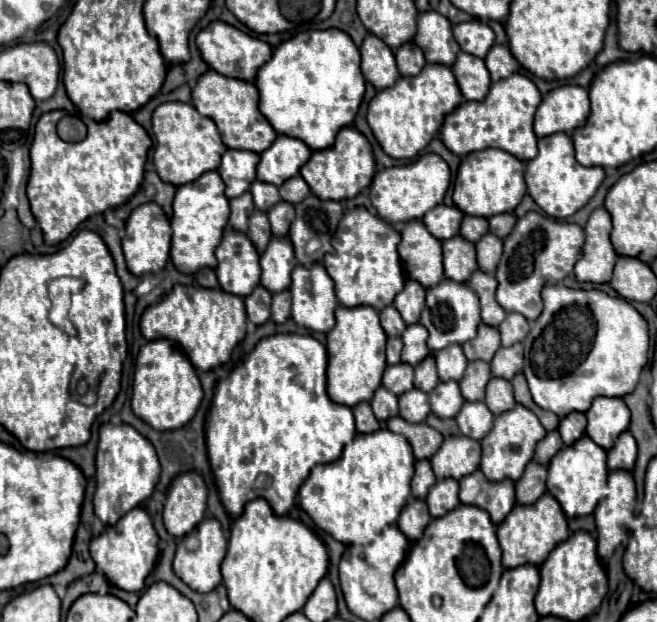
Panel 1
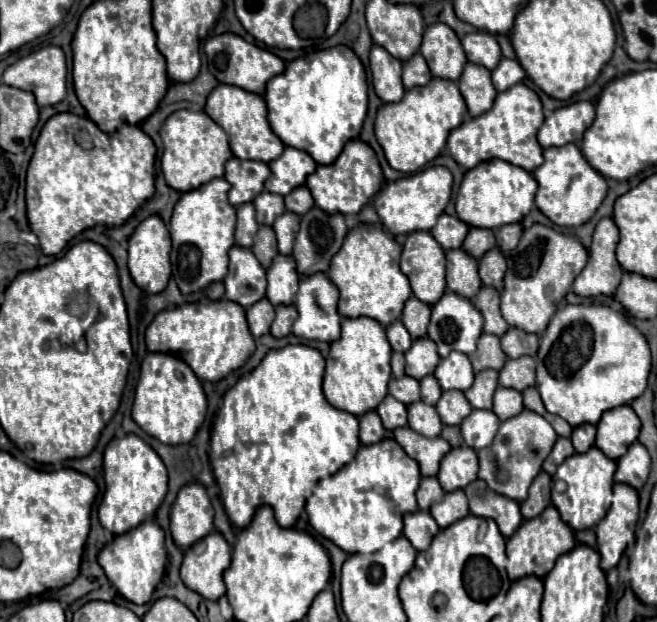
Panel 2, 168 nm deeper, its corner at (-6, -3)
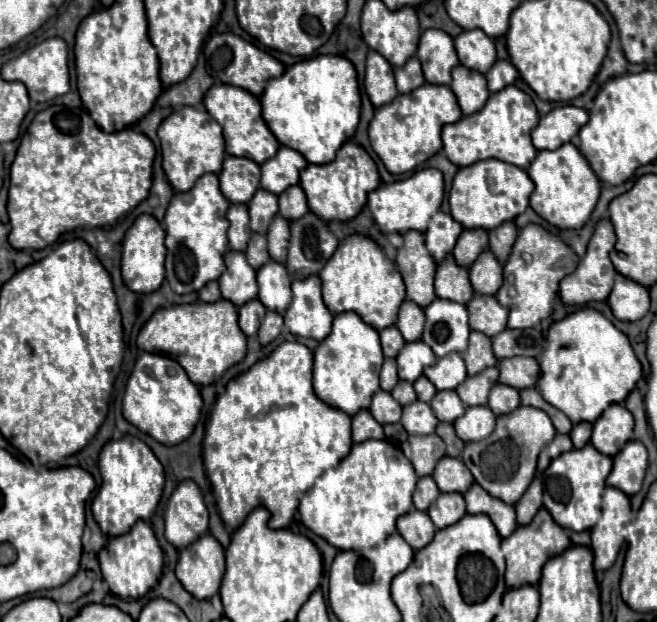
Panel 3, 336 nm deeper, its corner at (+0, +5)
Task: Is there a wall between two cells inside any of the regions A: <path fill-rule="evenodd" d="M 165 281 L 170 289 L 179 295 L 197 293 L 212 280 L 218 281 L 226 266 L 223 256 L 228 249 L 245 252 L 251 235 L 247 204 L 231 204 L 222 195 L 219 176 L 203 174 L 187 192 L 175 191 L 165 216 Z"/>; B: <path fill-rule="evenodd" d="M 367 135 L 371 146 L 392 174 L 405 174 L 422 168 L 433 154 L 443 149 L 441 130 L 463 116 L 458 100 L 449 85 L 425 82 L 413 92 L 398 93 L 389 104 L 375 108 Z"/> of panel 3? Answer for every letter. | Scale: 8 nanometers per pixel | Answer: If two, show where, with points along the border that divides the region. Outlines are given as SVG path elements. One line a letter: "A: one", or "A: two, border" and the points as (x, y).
A: two, border (231, 204), (225, 213), (225, 219), (229, 224), (227, 230), (229, 248)
B: one

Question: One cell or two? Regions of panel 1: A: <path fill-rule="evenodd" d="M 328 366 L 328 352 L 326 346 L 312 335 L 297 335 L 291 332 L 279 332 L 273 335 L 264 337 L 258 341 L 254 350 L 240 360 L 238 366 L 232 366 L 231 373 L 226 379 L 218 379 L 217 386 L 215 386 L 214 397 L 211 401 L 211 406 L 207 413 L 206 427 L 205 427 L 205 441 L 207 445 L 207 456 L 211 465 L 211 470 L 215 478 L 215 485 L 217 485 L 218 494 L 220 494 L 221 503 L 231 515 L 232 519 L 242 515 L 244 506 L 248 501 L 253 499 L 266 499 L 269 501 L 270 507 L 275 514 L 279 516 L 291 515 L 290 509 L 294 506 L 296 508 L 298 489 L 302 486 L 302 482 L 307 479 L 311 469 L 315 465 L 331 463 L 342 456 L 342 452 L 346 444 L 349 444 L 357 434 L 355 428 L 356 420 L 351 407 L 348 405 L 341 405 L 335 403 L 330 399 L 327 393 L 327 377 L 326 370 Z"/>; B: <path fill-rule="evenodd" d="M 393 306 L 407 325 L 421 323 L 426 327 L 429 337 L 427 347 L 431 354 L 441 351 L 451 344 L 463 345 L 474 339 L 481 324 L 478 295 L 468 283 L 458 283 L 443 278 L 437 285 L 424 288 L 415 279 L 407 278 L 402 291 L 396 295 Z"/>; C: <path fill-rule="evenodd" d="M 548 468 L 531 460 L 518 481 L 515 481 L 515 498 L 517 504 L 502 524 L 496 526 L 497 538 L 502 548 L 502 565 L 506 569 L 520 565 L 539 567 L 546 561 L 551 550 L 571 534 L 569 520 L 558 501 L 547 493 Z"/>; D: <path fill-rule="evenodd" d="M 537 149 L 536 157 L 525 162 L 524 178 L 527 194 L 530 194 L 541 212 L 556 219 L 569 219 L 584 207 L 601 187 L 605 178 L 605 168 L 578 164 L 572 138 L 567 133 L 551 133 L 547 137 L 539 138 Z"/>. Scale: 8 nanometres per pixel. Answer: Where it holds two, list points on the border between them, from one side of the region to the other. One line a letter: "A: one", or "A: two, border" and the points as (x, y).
A: one
B: two, border (425, 288), (424, 304), (419, 314), (419, 321)
C: two, border (546, 492), (529, 504), (517, 503)
D: one

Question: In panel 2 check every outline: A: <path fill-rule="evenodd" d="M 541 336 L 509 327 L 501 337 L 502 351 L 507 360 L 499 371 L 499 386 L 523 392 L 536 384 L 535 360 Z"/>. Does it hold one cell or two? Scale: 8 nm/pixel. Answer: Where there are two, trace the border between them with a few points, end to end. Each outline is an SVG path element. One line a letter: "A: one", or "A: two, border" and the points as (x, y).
A: two, border (534, 357), (522, 355), (507, 359)

